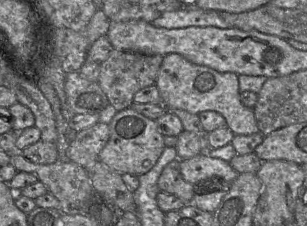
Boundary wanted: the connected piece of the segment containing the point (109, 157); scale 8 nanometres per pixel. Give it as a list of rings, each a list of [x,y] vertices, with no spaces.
[[[129,107],[118,111],[108,126],[110,137],[98,157],[101,163],[119,174],[136,176],[145,174],[154,167],[165,148],[164,136],[158,131],[155,120]]]

